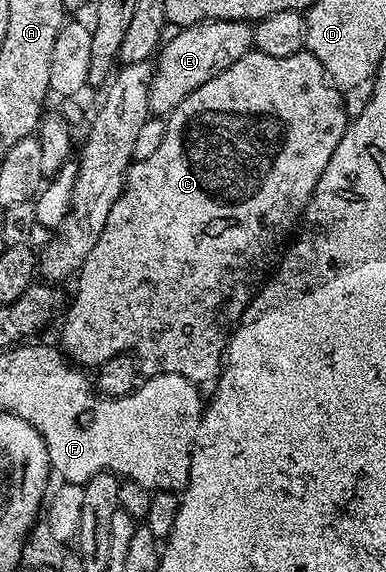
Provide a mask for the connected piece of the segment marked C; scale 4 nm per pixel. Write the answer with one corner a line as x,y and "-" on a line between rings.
255,48
235,60
231,68
207,80
203,88
195,88
195,92
191,92
191,96
187,96
187,100
183,100
183,104
179,104
168,115
163,144
159,144
159,148
152,156
147,156
147,160
136,160
130,165
129,173
125,175
125,190
119,200
115,200
107,216
107,224
103,232
99,232
99,240
95,240
95,248
87,252
87,260
75,275
77,299
70,306
68,303
64,311
60,349
82,368
100,368
115,356
135,352
138,371
145,378
153,378
156,374
174,374
198,384
216,383
221,375
225,349
229,347
233,329
237,327
253,295
261,289
267,275
276,267
287,239
300,223
305,205
315,192
315,184
319,184
319,176
323,176
323,168
327,168
327,160
331,160
331,152
335,152
335,148
339,148
339,140
343,140
343,132
348,128
351,118
345,115
345,102
341,97
342,91
330,82
323,64
319,64
313,54
302,52
280,58
267,56

